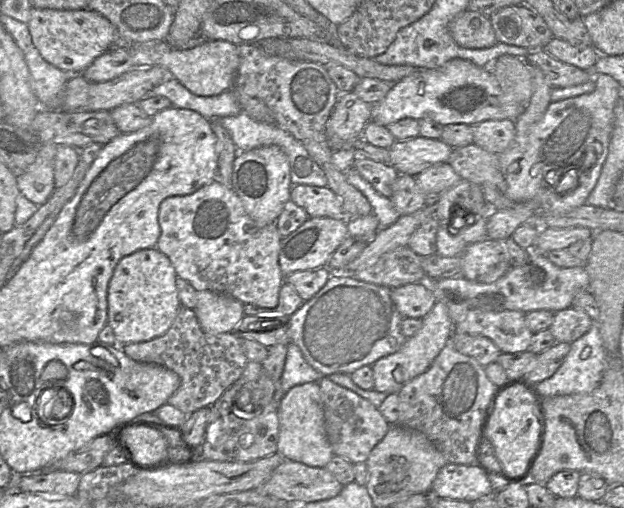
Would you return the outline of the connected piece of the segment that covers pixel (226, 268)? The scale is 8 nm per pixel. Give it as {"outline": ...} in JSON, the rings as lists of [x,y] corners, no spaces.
{"outline":[[[215,179],[192,194],[168,197],[159,206],[158,223],[160,236],[155,248],[170,260],[177,277],[187,281],[197,292],[209,290],[263,308],[277,306],[279,291],[285,281],[279,266],[282,238],[276,223],[265,227],[255,225],[232,187]]]}

